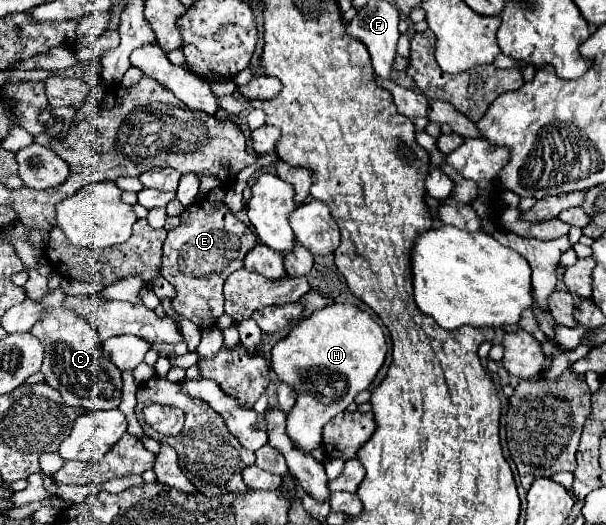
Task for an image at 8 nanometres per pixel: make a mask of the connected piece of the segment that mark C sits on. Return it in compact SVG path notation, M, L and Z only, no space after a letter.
M49 289L39 301L45 307L43 317L31 327L31 333L41 341L45 349L45 359L41 365L41 373L45 375L45 383L57 389L65 401L65 405L75 405L83 409L117 409L121 403L121 371L101 353L101 341L97 331L81 319L71 309L65 309L65 293L61 289Z

